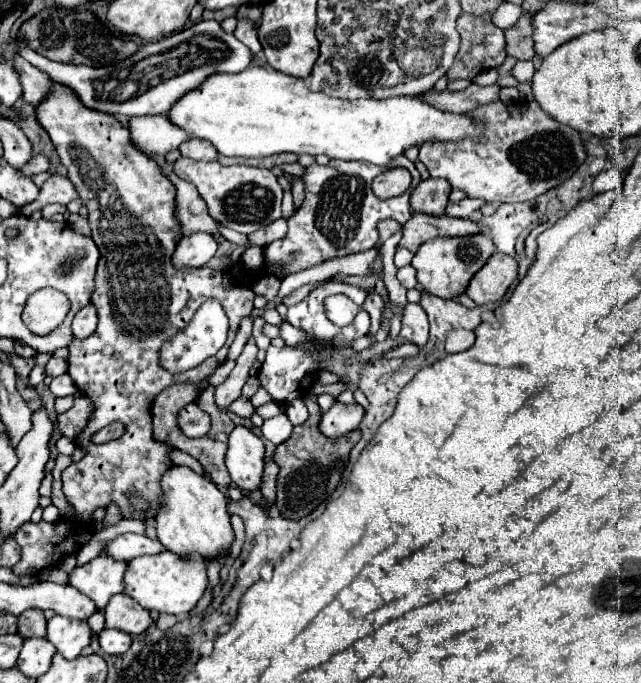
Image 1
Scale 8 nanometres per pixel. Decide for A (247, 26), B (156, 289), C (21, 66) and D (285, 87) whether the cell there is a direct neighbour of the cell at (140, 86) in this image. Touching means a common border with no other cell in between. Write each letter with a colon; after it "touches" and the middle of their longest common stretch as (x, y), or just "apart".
A: touches (244, 44)
B: touches (80, 99)
C: touches (36, 67)
D: touches (203, 82)

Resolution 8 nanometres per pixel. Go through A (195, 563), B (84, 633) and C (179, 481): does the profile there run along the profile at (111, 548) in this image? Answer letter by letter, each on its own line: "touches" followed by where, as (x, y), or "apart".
A: touches (146, 554)
B: apart
C: touches (162, 543)

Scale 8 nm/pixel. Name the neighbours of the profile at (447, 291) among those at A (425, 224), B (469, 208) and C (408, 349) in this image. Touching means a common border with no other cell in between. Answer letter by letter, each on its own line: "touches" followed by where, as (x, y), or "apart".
A: touches (448, 237)
B: apart
C: apart

